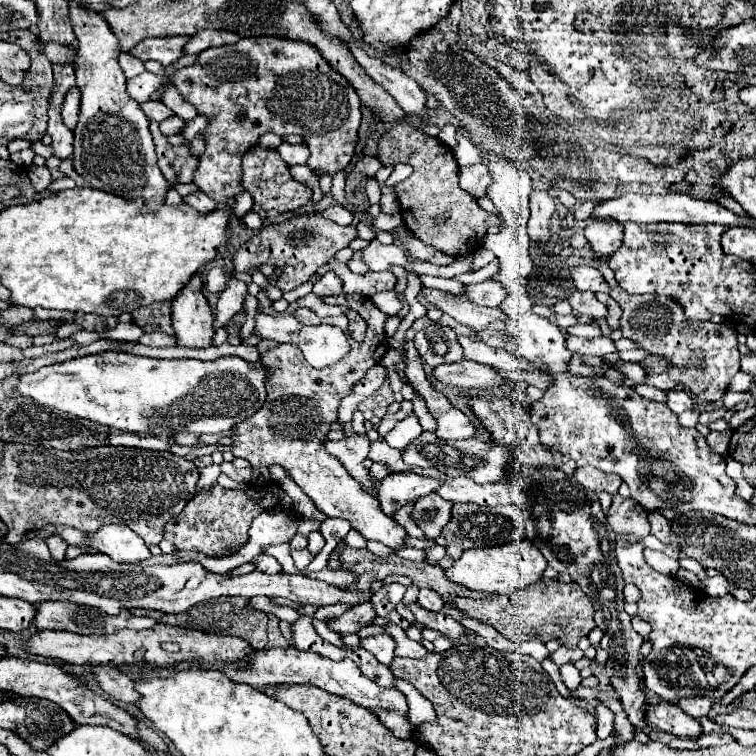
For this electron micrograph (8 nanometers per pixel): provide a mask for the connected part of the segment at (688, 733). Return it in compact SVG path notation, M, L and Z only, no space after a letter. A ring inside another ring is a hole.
M658 701L650 705L646 719L650 727L664 733L672 733L676 737L698 737L702 733L700 721L686 715L676 703Z

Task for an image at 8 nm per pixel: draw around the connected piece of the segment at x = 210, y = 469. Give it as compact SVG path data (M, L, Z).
M212 463L212 465L204 465L204 467L200 469L200 481L198 481L198 487L196 487L196 489L200 491L200 489L204 489L204 487L214 485L218 473L220 473L220 465L216 465L216 463Z

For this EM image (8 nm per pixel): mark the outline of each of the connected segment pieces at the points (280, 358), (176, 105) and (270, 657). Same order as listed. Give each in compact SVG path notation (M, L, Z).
M342 293L336 297L324 297L322 301L356 311L368 323L368 339L364 343L352 341L350 353L336 365L322 371L310 367L302 357L302 351L294 345L280 343L276 349L264 351L262 363L272 371L272 375L266 379L266 405L262 405L256 415L236 425L232 453L234 457L250 461L252 467L282 465L326 517L350 521L352 529L356 529L366 541L380 541L390 549L404 549L408 537L406 529L382 513L378 499L366 493L362 485L344 469L344 465L322 447L326 433L330 431L330 423L338 419L340 399L346 397L352 385L360 381L372 365L378 365L384 353L390 349L384 335L384 323L390 315L380 311L368 297L362 295Z
M166 87L166 89L162 91L162 99L160 99L160 101L162 101L166 107L170 107L178 117L182 117L184 121L190 121L190 119L194 119L194 117L198 115L196 109L182 99L182 95L176 91L176 87Z
M266 647L266 649L254 651L254 661L250 661L250 665L246 665L246 669L238 667L238 669L220 669L220 671L226 673L226 677L230 677L230 681L248 683L256 689L260 689L264 685L278 685L278 683L316 685L320 689L326 689L328 693L346 697L366 709L390 709L394 713L402 713L404 717L408 715L406 697L398 689L382 689L374 681L366 679L366 675L362 675L362 671L350 659L330 661L328 657L322 657L318 653L298 651L296 647Z

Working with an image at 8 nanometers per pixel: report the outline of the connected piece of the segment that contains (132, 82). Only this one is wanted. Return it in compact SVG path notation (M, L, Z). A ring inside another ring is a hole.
M144 71L142 75L128 79L128 93L138 103L148 101L150 95L154 91L162 89L162 87L164 87L164 75L156 75L156 73L150 73L150 71Z

